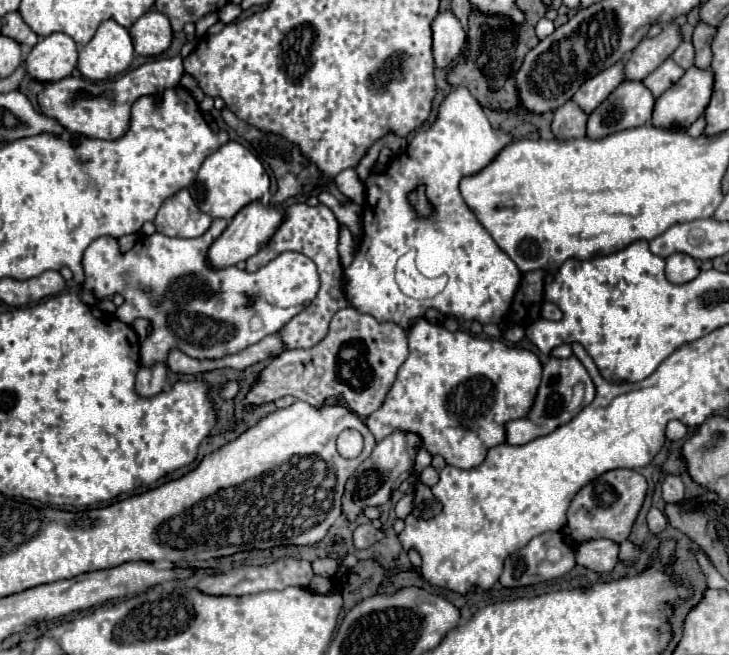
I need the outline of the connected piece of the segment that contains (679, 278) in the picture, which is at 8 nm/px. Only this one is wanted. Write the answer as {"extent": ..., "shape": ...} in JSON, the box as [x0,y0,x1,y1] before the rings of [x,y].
{"extent":[666,254,700,284],"shape":[[[672,254],[666,258],[666,278],[674,284],[686,284],[700,274],[694,258],[686,254]]]}

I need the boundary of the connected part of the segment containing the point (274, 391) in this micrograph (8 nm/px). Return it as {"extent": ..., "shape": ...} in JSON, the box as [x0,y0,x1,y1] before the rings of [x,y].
{"extent":[244,308,408,420],"shape":[[[354,308],[338,310],[330,322],[330,332],[322,342],[308,350],[286,350],[274,356],[260,376],[250,384],[244,398],[244,410],[274,402],[274,398],[292,396],[322,408],[326,398],[338,398],[362,420],[378,410],[384,402],[398,366],[408,356],[406,330],[394,322],[378,322],[370,314],[360,314]]]}

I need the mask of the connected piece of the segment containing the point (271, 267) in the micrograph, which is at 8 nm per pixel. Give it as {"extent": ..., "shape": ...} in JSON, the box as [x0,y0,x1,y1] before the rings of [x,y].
{"extent":[82,218,318,366],"shape":[[[216,218],[212,220],[206,234],[198,238],[170,238],[160,232],[146,236],[144,242],[136,242],[128,252],[120,250],[116,238],[102,236],[96,238],[84,252],[82,266],[84,266],[84,284],[82,292],[92,292],[96,304],[108,296],[120,294],[124,298],[122,308],[116,310],[116,318],[124,324],[132,324],[136,318],[146,318],[152,324],[152,336],[144,340],[140,346],[140,362],[142,366],[150,366],[150,362],[166,362],[172,350],[180,350],[192,358],[222,358],[228,354],[236,354],[264,336],[276,334],[292,316],[302,312],[318,292],[318,272],[310,258],[298,252],[284,252],[276,256],[272,262],[262,266],[256,272],[212,272],[210,264],[206,262],[208,246],[222,234],[228,226],[226,220]]]}

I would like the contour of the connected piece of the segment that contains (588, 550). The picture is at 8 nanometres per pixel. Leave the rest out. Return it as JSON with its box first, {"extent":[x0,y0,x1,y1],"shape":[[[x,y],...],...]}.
{"extent":[576,540,618,574],"shape":[[[590,540],[576,548],[576,562],[596,574],[610,574],[618,562],[618,544],[612,540]]]}

